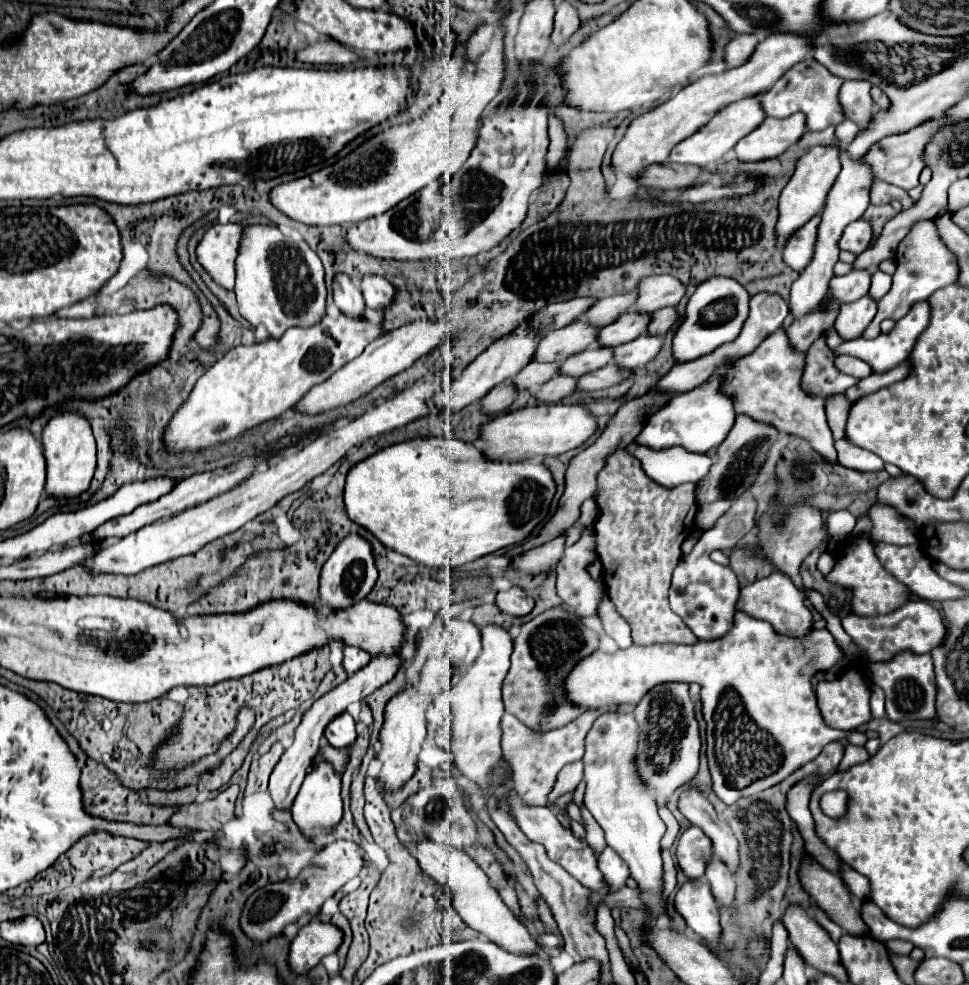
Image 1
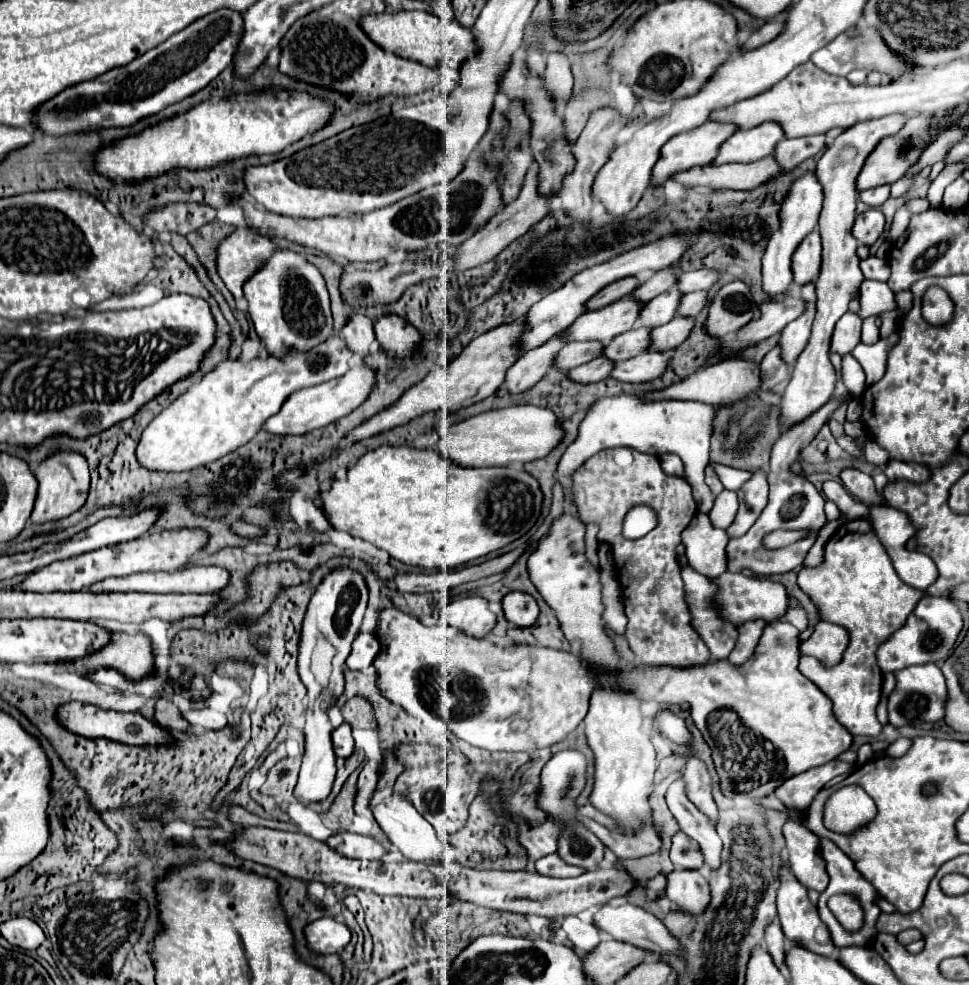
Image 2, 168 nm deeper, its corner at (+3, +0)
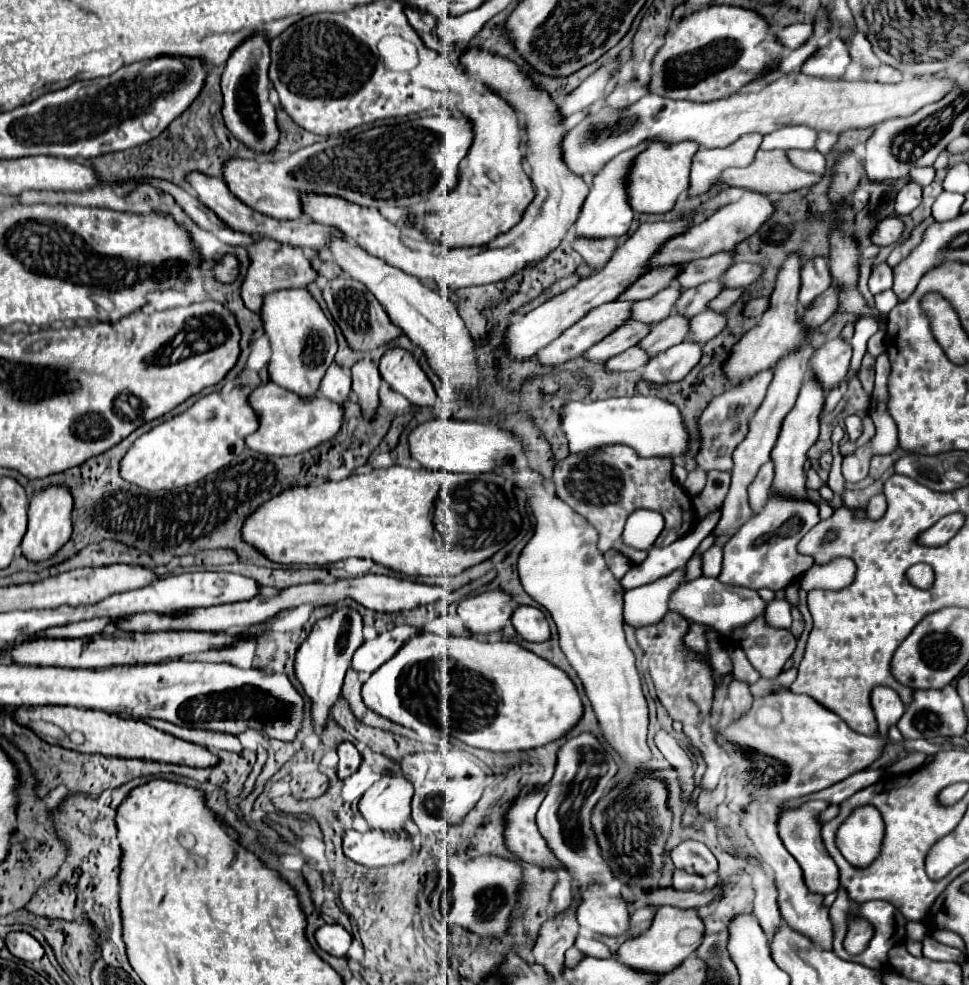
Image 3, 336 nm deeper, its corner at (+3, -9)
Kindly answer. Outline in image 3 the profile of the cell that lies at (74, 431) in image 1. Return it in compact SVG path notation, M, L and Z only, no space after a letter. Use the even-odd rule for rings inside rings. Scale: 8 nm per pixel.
M50 485L38 493L34 493L34 497L30 499L30 509L28 509L28 531L22 539L22 553L30 559L30 561L44 561L50 555L54 555L72 535L72 517L70 513L74 511L74 497L70 497L70 489L66 489L66 485Z

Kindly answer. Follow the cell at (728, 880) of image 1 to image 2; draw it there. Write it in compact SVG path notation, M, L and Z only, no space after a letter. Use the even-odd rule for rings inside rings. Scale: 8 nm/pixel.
M678 776L670 784L666 792L666 802L670 806L670 812L678 820L680 830L700 844L706 858L706 868L716 870L720 866L722 840L718 838L712 820L686 796L686 782L682 776Z

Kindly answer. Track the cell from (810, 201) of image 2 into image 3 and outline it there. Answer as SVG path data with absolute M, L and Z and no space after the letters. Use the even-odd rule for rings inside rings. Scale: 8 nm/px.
M790 253L790 257L786 257L786 261L782 263L782 267L778 271L776 285L770 295L770 305L768 305L766 313L760 317L758 325L754 329L750 329L734 345L730 359L724 363L724 373L730 377L732 383L748 379L762 369L774 367L780 357L794 351L796 347L800 347L806 341L808 329L804 329L798 323L798 289L800 289L800 253Z

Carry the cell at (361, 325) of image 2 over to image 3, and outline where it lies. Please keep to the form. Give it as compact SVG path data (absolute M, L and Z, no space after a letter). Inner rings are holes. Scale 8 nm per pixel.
M358 359L352 365L352 391L358 395L362 411L366 417L372 417L378 407L378 387L380 387L380 371L378 365L370 359Z

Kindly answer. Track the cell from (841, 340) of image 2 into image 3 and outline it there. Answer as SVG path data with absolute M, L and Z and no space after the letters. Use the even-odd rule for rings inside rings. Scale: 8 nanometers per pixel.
M842 337L824 343L812 357L810 371L816 375L824 391L842 383L852 359L852 345Z

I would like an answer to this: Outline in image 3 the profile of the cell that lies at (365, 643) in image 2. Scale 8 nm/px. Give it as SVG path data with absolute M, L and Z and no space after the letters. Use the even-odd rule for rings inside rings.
M394 627L386 633L380 633L376 639L366 641L362 647L358 647L358 653L354 653L352 659L352 669L362 673L362 675L370 675L374 673L382 663L386 663L402 645L408 637L412 637L414 633L418 633L418 629L414 627Z

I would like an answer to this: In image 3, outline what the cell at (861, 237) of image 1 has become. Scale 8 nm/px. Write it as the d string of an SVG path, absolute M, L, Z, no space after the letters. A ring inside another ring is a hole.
M896 217L882 219L882 221L878 221L878 225L874 227L874 231L870 233L870 243L878 245L878 247L896 243L896 241L900 239L902 229L904 229L904 225L902 225L900 219L896 219Z

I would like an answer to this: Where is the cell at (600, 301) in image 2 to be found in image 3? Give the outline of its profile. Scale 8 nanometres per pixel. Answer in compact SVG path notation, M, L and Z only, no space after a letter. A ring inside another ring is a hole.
M650 269L638 281L634 281L634 285L630 285L622 293L622 301L634 303L634 301L640 301L640 299L650 299L658 291L666 289L672 283L674 275L676 275L676 269Z

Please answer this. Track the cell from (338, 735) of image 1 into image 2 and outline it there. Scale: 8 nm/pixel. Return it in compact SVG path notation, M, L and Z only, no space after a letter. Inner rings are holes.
M340 724L334 730L332 740L334 740L334 752L336 752L336 756L348 758L352 754L352 750L354 750L354 738L352 738L350 724Z

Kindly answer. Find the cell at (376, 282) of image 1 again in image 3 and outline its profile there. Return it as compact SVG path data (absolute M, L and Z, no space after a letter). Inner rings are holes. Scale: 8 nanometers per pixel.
M392 347L384 351L384 355L380 357L380 375L392 391L404 395L412 405L434 405L434 385L410 351L402 347Z

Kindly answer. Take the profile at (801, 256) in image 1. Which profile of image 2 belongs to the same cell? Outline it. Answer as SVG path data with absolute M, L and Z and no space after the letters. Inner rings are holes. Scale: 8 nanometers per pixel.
M814 230L810 236L806 236L806 240L802 240L798 250L794 252L794 282L798 286L816 282L822 262L820 252L822 252L820 232Z

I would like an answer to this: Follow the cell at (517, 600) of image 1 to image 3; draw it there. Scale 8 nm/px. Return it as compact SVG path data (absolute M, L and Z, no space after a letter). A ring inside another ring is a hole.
M520 605L512 613L512 625L526 641L546 641L550 637L550 627L544 613L530 605Z

